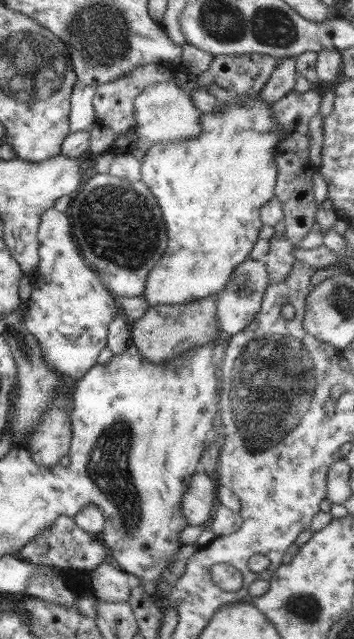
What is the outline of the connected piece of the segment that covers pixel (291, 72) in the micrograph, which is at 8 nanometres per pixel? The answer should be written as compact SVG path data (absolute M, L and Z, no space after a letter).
M280 58L275 71L269 76L269 81L265 83L261 95L261 100L275 104L283 95L293 92L295 88L296 64L292 58Z

